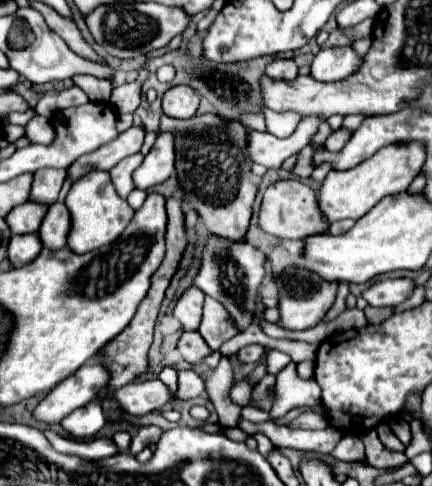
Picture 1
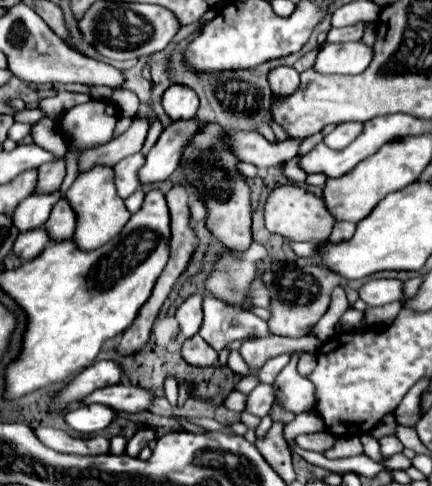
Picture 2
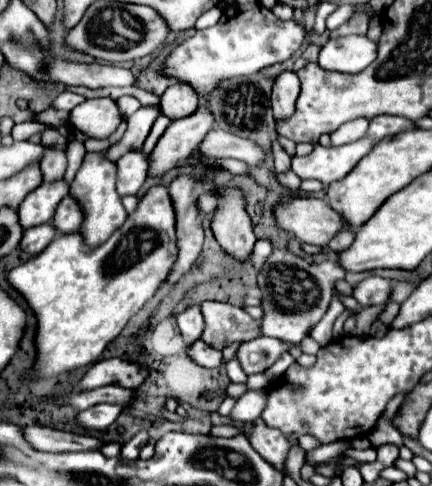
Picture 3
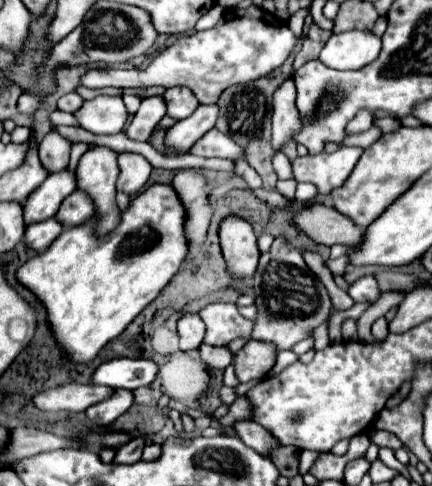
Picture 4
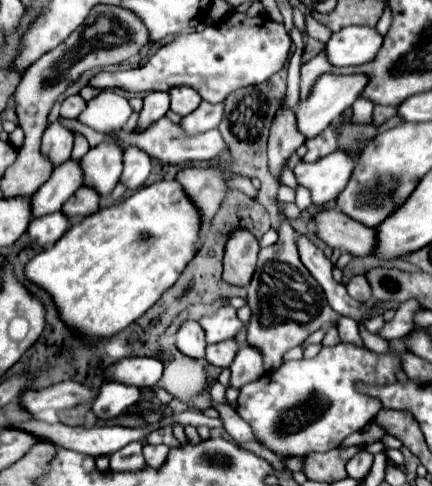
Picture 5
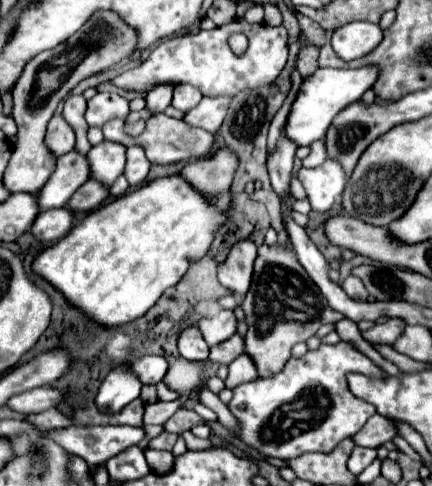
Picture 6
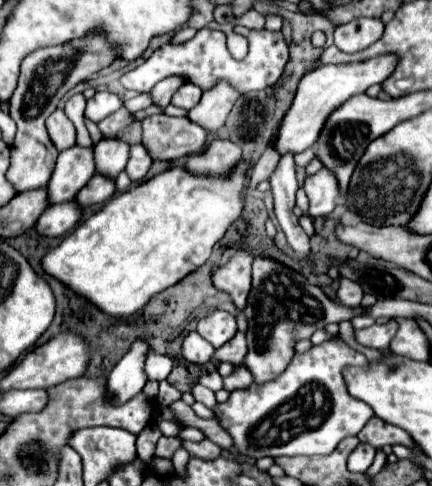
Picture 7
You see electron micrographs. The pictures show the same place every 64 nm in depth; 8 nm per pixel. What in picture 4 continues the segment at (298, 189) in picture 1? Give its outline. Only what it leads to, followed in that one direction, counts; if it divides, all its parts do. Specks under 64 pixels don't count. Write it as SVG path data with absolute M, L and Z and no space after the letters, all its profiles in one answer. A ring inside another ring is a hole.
M314 204L300 210L296 214L296 224L314 242L326 246L344 244L348 246L348 252L354 252L364 238L364 228L360 234L360 226L356 226L352 220L348 220L348 216L326 204Z

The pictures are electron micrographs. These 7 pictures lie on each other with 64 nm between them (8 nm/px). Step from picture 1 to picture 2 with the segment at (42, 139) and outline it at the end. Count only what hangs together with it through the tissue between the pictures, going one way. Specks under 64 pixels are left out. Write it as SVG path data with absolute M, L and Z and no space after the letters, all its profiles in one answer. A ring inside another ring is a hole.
M48 118L40 120L34 124L32 128L32 136L34 136L34 142L38 146L42 146L44 150L56 154L56 156L64 156L64 152L68 150L68 140L66 136L62 134L62 130Z

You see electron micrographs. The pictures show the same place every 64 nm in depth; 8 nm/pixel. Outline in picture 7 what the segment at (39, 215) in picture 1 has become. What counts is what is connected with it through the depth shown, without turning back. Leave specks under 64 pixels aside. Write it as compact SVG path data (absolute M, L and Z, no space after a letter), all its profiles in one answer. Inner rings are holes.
M74 144L72 148L60 152L56 170L48 182L48 198L52 204L74 200L78 190L94 176L94 148L82 148Z

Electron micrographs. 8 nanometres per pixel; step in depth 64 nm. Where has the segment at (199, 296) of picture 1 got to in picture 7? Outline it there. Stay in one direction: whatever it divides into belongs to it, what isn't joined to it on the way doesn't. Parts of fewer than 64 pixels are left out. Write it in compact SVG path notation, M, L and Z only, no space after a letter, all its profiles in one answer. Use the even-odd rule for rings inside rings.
M190 332L190 334L184 338L182 352L184 352L184 358L186 358L188 362L206 364L206 362L212 360L214 346L208 344L208 342L206 342L202 336L198 336L196 332Z

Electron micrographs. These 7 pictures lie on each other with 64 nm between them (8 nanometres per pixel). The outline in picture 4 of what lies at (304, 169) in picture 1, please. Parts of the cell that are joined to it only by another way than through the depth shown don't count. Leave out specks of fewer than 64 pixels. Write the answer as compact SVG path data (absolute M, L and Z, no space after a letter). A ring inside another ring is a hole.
M278 180L276 184L276 190L288 200L295 198L296 187L296 180Z

